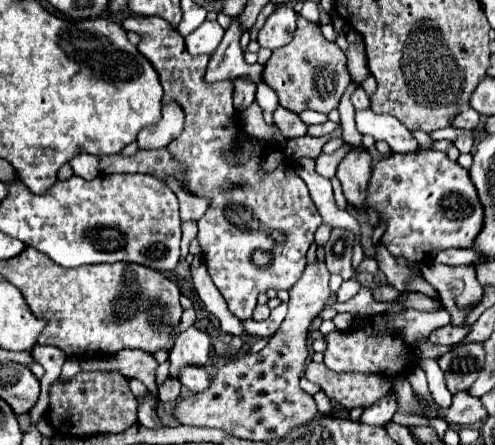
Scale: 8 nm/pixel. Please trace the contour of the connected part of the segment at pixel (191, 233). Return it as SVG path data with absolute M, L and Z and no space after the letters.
M189 221L182 223L182 240L181 240L181 261L185 261L186 256L189 254L189 246L191 240L196 238L198 227L196 221Z

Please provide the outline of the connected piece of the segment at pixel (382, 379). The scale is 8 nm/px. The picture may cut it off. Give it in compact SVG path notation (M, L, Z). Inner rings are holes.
M309 362L309 372L305 376L347 410L371 406L391 390L393 382L383 374L333 372L325 364L317 362Z

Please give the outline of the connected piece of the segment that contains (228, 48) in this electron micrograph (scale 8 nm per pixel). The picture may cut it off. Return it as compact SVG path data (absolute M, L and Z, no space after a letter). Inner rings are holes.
M233 18L231 26L227 28L219 48L215 54L211 54L211 62L207 68L207 82L218 82L222 80L233 80L233 77L247 76L255 84L261 82L263 66L261 64L247 64L243 58L243 50L239 46L243 34L243 26L239 18Z

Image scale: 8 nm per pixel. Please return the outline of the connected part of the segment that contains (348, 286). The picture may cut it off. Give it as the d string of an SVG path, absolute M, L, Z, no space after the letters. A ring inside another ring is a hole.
M355 278L345 280L345 282L341 284L339 292L337 292L337 300L339 300L339 302L347 302L347 300L351 300L357 292L359 292L359 282L357 282Z

